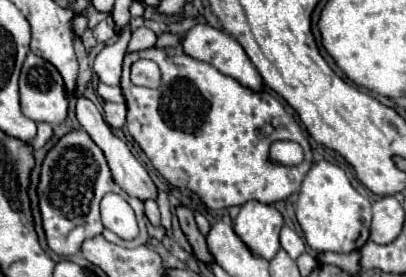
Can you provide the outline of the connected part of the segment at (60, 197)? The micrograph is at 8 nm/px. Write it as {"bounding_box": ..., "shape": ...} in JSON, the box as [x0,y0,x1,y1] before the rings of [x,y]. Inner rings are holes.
{"bounding_box":[38,129,146,257],"shape":[[[82,129],[70,131],[64,135],[46,155],[42,163],[42,175],[38,185],[38,197],[40,197],[40,211],[42,211],[42,227],[46,231],[48,247],[60,255],[60,257],[72,257],[82,251],[82,243],[86,239],[102,235],[102,223],[100,223],[100,199],[106,193],[118,193],[122,195],[130,207],[136,213],[136,219],[140,223],[140,235],[130,243],[132,247],[146,243],[146,217],[144,217],[144,205],[138,199],[132,199],[126,195],[112,179],[112,173],[108,169],[108,163],[98,149],[98,145],[90,139],[90,135]]]}

